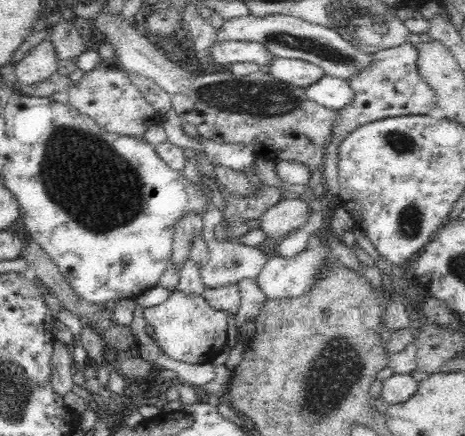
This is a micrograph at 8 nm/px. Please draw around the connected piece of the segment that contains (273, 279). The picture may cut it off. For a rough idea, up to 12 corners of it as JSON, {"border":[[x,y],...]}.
{"border":[[327,245],[271,257],[256,276],[268,302],[306,293]]}

